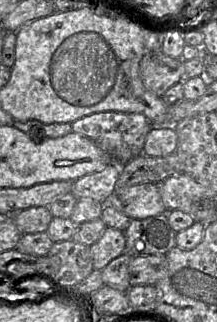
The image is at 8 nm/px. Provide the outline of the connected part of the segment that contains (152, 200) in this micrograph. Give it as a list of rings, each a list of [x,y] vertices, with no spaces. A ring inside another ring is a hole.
[[[157,183],[138,184],[115,190],[109,202],[131,219],[145,219],[167,213]]]

